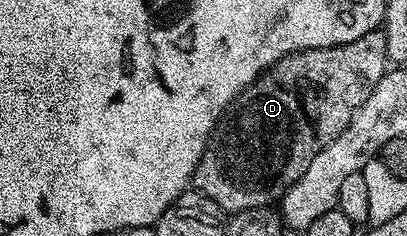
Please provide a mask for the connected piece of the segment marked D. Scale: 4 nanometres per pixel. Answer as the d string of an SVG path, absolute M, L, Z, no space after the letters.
M376 30L365 34L361 38L357 38L353 42L345 42L332 48L307 48L304 52L294 52L285 58L281 58L272 68L268 68L266 72L261 73L231 103L231 107L220 116L211 132L211 137L207 139L205 150L195 167L195 175L193 177L194 191L205 194L205 198L213 198L213 202L217 202L217 206L221 206L224 213L227 214L249 210L250 208L266 208L282 201L284 194L287 193L287 188L293 186L293 182L297 182L297 178L301 178L301 174L305 174L309 162L313 162L313 158L317 158L317 154L321 149L329 146L329 142L333 142L333 138L337 138L337 134L341 134L341 130L345 130L345 126L349 126L353 114L357 114L357 110L363 105L365 98L369 98L369 94L373 94L373 86L377 86L377 82L381 82L383 73L388 71L389 61L386 55L385 38L382 31Z

